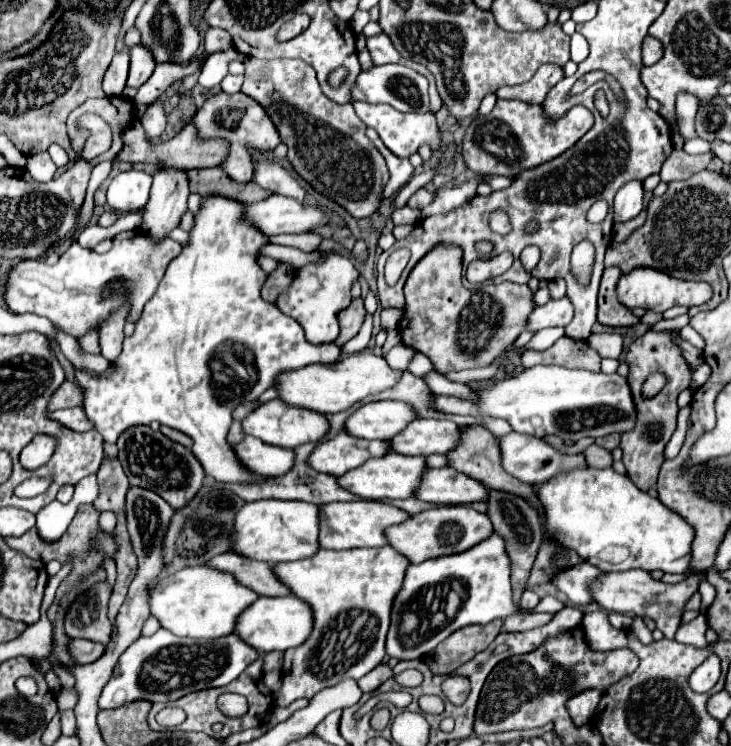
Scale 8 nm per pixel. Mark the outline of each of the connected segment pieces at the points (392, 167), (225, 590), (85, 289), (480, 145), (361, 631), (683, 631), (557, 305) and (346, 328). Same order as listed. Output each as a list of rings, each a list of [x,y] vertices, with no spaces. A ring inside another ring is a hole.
[[[367,128],[367,138],[377,146],[377,150],[383,154],[383,158],[387,160],[387,166],[389,166],[389,172],[391,172],[391,178],[389,178],[389,184],[383,188],[383,200],[387,198],[393,198],[397,194],[397,190],[409,182],[411,174],[413,174],[413,166],[407,158],[399,158],[395,156],[391,150],[385,148],[385,144],[381,142],[381,138],[377,136],[377,132],[373,128]]]
[[[209,566],[183,568],[147,588],[147,596],[151,616],[159,620],[161,628],[187,638],[221,638],[231,634],[237,616],[257,600],[257,594],[241,586],[231,574]]]
[[[139,230],[119,232],[113,238],[113,248],[105,254],[81,248],[77,242],[59,258],[57,264],[47,266],[41,260],[21,260],[7,276],[3,286],[3,300],[9,312],[33,312],[49,318],[59,330],[75,338],[91,328],[99,328],[103,318],[123,302],[131,300],[129,322],[137,322],[145,302],[155,294],[167,264],[157,264],[159,252],[149,238]]]
[[[497,100],[495,108],[487,116],[473,116],[465,126],[461,156],[465,166],[477,174],[501,174],[513,178],[519,170],[539,166],[569,150],[591,126],[593,114],[585,106],[571,108],[557,122],[547,122],[539,104]]]
[[[391,546],[341,552],[319,550],[307,560],[273,566],[277,580],[299,600],[307,602],[313,612],[311,636],[299,648],[285,650],[289,670],[283,674],[283,686],[275,694],[275,704],[287,706],[297,698],[313,698],[319,690],[345,678],[363,678],[383,662],[391,602],[401,588],[407,566],[409,560]]]
[[[697,618],[693,622],[681,622],[677,628],[677,634],[675,634],[675,640],[683,642],[683,644],[693,644],[699,648],[707,646],[707,640],[705,640],[707,628],[709,628],[707,618]]]
[[[567,298],[561,300],[549,300],[543,306],[537,306],[531,312],[531,318],[527,318],[527,330],[537,332],[549,326],[567,326],[573,318],[573,306]]]
[[[353,298],[353,302],[349,304],[349,308],[345,308],[341,314],[339,314],[339,326],[341,326],[341,332],[335,340],[337,346],[343,346],[347,340],[351,340],[359,330],[361,330],[361,324],[365,320],[365,308],[363,308],[363,298]]]

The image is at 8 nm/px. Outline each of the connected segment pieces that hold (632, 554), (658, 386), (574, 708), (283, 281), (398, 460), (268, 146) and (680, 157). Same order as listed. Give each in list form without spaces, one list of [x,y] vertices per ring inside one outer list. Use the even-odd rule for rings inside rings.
[[[587,466],[561,472],[547,480],[547,484],[537,486],[535,494],[543,506],[545,536],[569,550],[573,548],[583,560],[599,570],[617,572],[641,568],[647,572],[663,570],[671,574],[693,574],[689,570],[693,542],[691,526],[613,468]],[[613,544],[627,548],[627,558],[617,564],[607,558]]]
[[[653,372],[653,374],[645,380],[645,384],[643,384],[643,396],[647,396],[647,398],[657,396],[657,394],[663,390],[663,386],[665,386],[665,384],[667,384],[665,374]]]
[[[599,690],[579,692],[579,696],[573,696],[571,700],[567,700],[567,712],[569,712],[571,720],[575,722],[575,726],[583,726],[583,724],[591,722],[599,700],[601,700]]]
[[[279,262],[277,270],[267,274],[267,280],[263,282],[263,288],[261,288],[261,294],[263,294],[265,302],[275,302],[277,294],[283,292],[291,284],[291,276],[293,276],[291,272],[293,272],[293,268],[289,264]]]
[[[387,452],[387,456],[367,460],[367,464],[361,464],[359,468],[353,468],[351,472],[337,478],[337,484],[349,490],[355,496],[367,498],[367,500],[385,500],[385,498],[411,498],[415,488],[419,486],[421,474],[425,470],[425,458],[423,456],[403,456],[395,452]]]
[[[225,92],[211,96],[183,124],[195,124],[195,130],[199,130],[203,140],[225,138],[229,142],[229,154],[227,154],[227,160],[221,164],[221,168],[225,168],[227,176],[231,176],[231,180],[235,180],[235,182],[251,182],[253,154],[255,152],[271,152],[279,144],[277,128],[273,126],[271,118],[263,110],[263,106],[259,106],[255,100],[251,100],[249,96],[245,96],[241,92],[237,92],[233,96],[227,96]]]
[[[673,150],[667,162],[661,168],[661,180],[673,182],[673,180],[687,180],[689,176],[705,170],[713,158],[713,152],[701,156],[691,156],[685,154],[683,150]]]

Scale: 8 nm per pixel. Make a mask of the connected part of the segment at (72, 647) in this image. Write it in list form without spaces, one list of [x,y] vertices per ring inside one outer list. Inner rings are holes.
[[[71,640],[67,644],[67,648],[69,648],[69,656],[73,658],[75,664],[89,664],[89,662],[97,660],[105,650],[103,644],[91,642],[91,640]]]

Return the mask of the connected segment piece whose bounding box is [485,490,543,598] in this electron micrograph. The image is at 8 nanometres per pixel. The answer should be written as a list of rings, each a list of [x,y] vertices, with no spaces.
[[[489,490],[487,492],[487,516],[493,522],[495,534],[501,536],[505,540],[505,552],[511,560],[511,584],[513,584],[513,596],[521,598],[533,562],[537,558],[541,540],[543,540],[543,530],[541,530],[541,518],[535,510],[535,506],[531,506],[525,498],[521,496],[513,496],[511,492],[499,492],[499,490]]]

